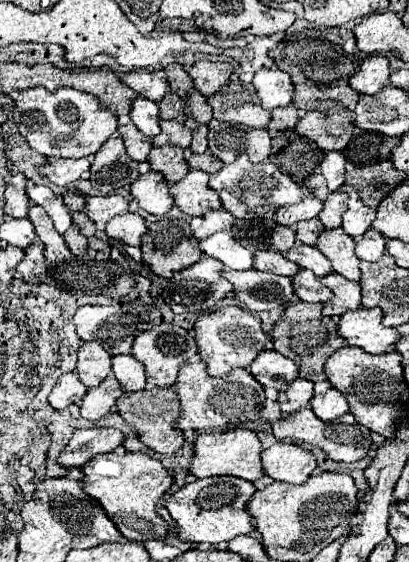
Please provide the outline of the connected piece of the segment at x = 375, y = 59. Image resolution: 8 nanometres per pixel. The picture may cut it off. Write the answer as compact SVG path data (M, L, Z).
M370 56L350 78L350 86L360 94L376 94L390 82L390 62L386 56Z

